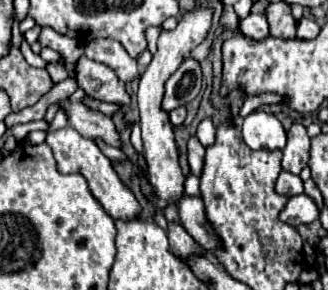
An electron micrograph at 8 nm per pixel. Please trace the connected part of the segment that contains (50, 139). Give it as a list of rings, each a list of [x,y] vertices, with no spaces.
[[[63,127],[57,129],[53,133],[47,135],[45,143],[51,147],[55,159],[57,159],[57,169],[61,173],[81,173],[87,183],[89,183],[89,191],[93,193],[93,197],[101,203],[103,211],[113,217],[113,219],[121,219],[121,221],[131,221],[137,219],[141,213],[141,205],[135,199],[135,195],[131,193],[131,189],[119,179],[117,171],[113,169],[111,161],[101,153],[101,149],[97,147],[97,143],[93,139],[87,139],[83,135],[79,135],[73,127]]]

